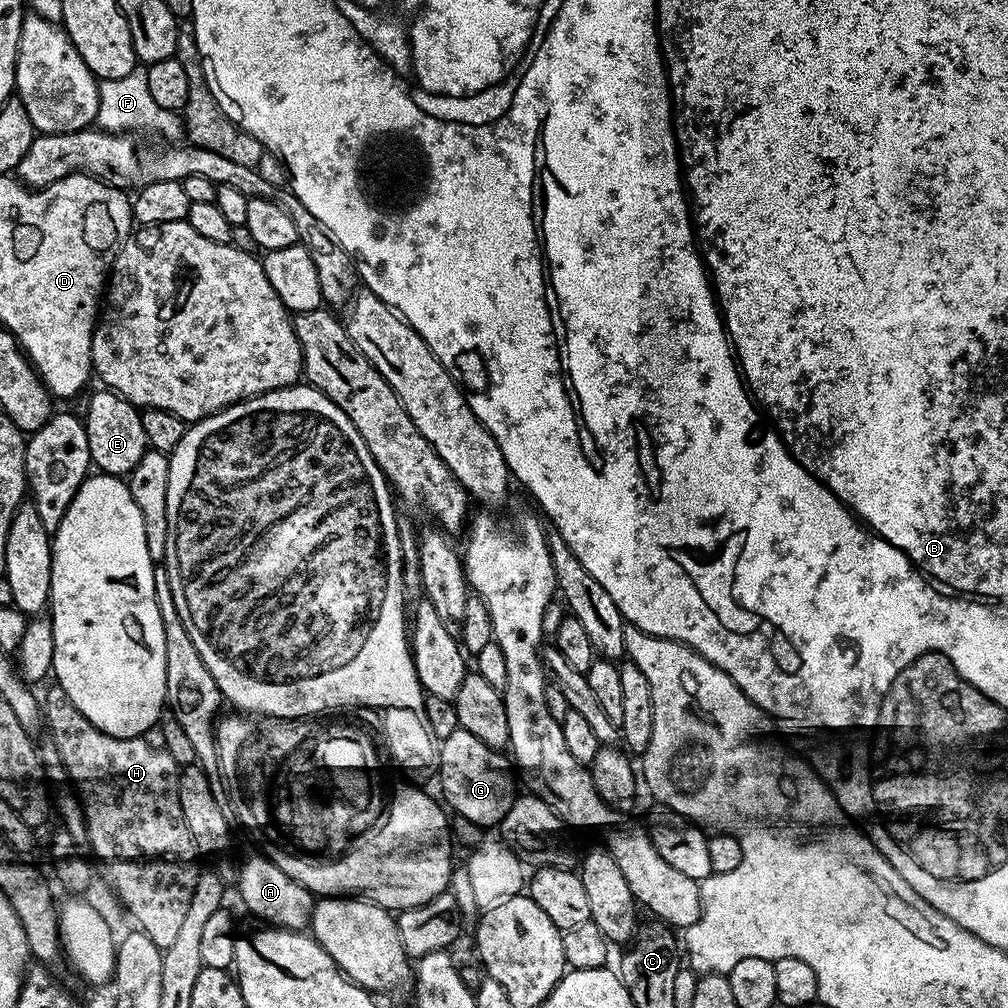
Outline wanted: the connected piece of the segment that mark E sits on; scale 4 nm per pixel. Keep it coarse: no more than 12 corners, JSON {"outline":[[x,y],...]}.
{"outline":[[99,391],[82,412],[90,458],[124,478],[149,449],[141,409]]}

